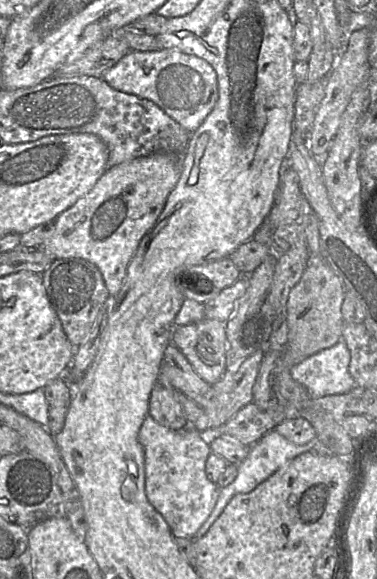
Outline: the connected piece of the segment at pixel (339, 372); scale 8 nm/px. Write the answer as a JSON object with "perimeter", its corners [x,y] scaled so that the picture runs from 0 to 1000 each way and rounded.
{"perimeter":[[[910,584],[886,598],[851,604],[772,636],[772,651],[804,667],[828,687],[928,677],[944,665],[926,642],[928,610]]]}

